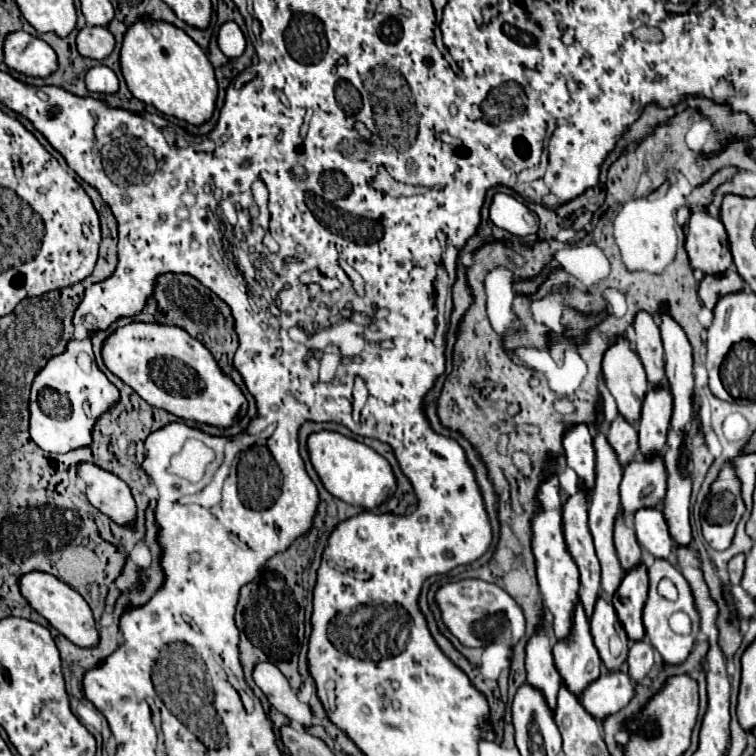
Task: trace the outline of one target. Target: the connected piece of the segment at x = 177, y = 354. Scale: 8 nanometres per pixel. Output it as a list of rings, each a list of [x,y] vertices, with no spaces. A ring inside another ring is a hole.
[[[126,324],[106,338],[102,358],[108,370],[112,370],[148,404],[182,420],[230,428],[236,422],[240,408],[248,404],[234,380],[220,370],[218,362],[212,358],[212,352],[178,326]]]

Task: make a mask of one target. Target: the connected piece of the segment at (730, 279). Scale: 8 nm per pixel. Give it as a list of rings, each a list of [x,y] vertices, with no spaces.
[[[726,270],[724,274],[718,274],[718,276],[704,276],[704,280],[700,282],[698,294],[700,294],[704,306],[712,310],[722,296],[734,294],[740,290],[744,290],[742,278],[734,270]]]

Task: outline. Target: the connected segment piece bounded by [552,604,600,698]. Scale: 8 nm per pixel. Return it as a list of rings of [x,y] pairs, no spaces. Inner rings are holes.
[[[578,604],[574,612],[572,634],[566,640],[558,640],[552,654],[564,686],[568,686],[576,698],[580,698],[580,690],[584,690],[588,682],[594,682],[600,676],[600,658],[594,648],[582,604]]]

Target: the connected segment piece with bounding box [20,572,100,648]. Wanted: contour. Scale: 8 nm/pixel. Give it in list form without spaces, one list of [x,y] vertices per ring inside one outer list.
[[[30,572],[30,574],[24,574],[20,578],[20,590],[22,590],[22,596],[30,602],[30,606],[38,614],[42,614],[70,642],[74,642],[76,646],[82,646],[82,648],[96,646],[96,642],[100,640],[100,636],[98,636],[98,630],[96,630],[94,614],[92,614],[88,602],[76,590],[72,590],[68,584],[60,582],[52,574]]]

